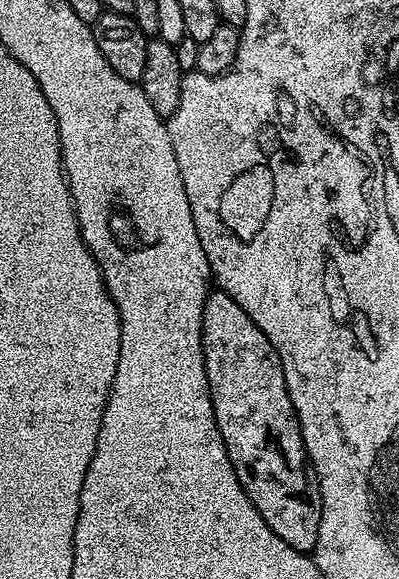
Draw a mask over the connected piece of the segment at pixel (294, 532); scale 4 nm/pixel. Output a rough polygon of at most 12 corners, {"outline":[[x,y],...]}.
{"outline":[[203,302],[215,424],[285,545],[314,552],[321,493],[269,337]]}

